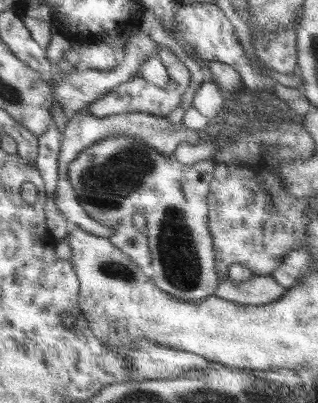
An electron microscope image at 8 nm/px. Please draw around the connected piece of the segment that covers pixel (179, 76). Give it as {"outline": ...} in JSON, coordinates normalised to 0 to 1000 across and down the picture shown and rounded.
{"outline":[[[497,112],[494,139],[522,164],[531,206],[519,216],[497,216],[459,201],[443,189],[425,191],[396,206],[374,211],[365,221],[330,231],[321,241],[302,241],[292,258],[277,266],[280,278],[302,290],[390,283],[403,278],[459,278],[487,288],[522,288],[553,270],[569,256],[572,233],[591,221],[597,184],[579,154],[522,114]]]}

